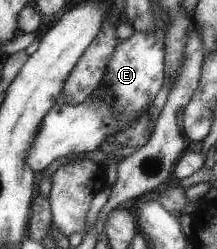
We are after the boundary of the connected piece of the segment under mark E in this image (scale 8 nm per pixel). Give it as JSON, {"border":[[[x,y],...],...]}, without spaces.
{"border":[[[158,29],[133,31],[126,39],[120,39],[105,66],[103,76],[96,87],[81,103],[56,104],[43,117],[33,146],[27,153],[27,165],[34,171],[44,170],[54,158],[86,153],[98,148],[111,134],[129,127],[162,88],[165,78],[164,35]]]}

